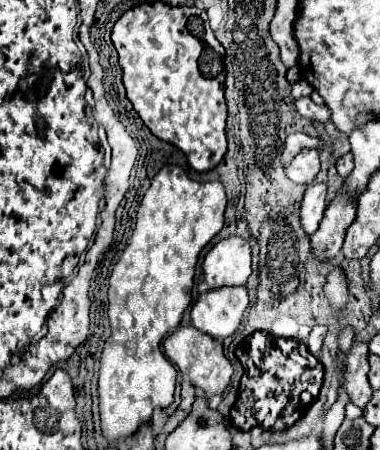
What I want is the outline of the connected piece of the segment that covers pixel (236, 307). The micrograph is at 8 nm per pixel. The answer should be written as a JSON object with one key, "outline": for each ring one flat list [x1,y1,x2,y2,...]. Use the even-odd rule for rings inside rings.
{"outline":[[245,286,215,288,197,298,191,308,191,322,197,330,217,340,225,340,239,328,247,304]]}

